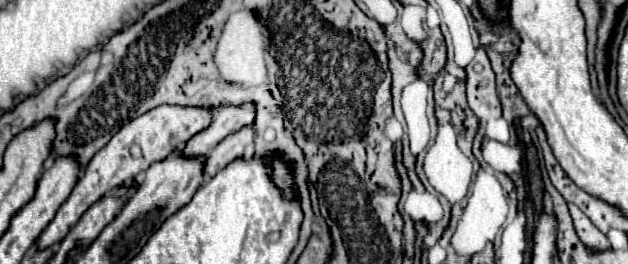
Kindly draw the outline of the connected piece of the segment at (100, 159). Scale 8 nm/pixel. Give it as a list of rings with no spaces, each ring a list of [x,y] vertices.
[[[157,106],[155,110],[149,110],[147,114],[131,120],[125,124],[107,146],[103,146],[87,164],[83,170],[83,176],[75,184],[73,192],[69,194],[67,202],[57,210],[53,222],[43,230],[39,240],[35,242],[37,248],[49,248],[53,244],[59,244],[69,230],[81,220],[81,216],[91,208],[93,202],[97,202],[103,194],[111,192],[115,186],[129,182],[139,172],[145,172],[149,166],[165,160],[169,154],[173,154],[177,148],[187,142],[187,138],[203,132],[209,126],[211,110],[205,108],[183,108],[183,106]]]

